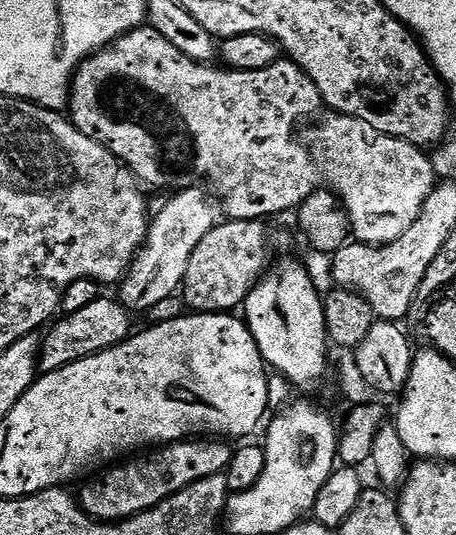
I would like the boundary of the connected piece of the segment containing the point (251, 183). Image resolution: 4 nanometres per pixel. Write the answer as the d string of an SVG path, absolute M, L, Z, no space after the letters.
M148 25L139 26L125 35L120 35L115 42L107 44L100 51L96 51L95 54L84 59L81 66L73 73L67 104L68 118L77 126L79 133L87 133L87 137L91 137L91 141L99 141L99 145L103 145L116 159L120 159L128 167L130 173L137 177L137 182L146 188L173 187L172 189L181 189L186 185L204 181L211 188L213 194L220 199L224 214L229 219L256 219L258 221L268 220L268 215L281 215L284 211L296 212L301 203L308 198L311 187L305 184L305 179L301 176L296 161L293 160L293 130L297 126L300 128L306 121L320 116L322 111L321 94L315 81L311 81L311 77L307 77L307 73L303 73L303 69L299 69L299 65L295 65L287 57L279 57L271 65L254 71L222 69L217 65L196 63L191 57L179 53L179 49L175 49L175 45L171 45L171 41L167 41L154 27Z

